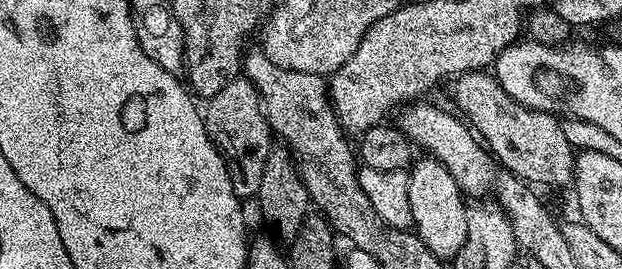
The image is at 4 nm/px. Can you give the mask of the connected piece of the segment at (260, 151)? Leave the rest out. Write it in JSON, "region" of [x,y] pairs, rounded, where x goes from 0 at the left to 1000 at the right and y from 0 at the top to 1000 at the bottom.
{"region":[[[375,290],[350,349],[338,361],[331,387],[333,494],[371,628],[375,706],[387,736],[415,732],[420,647],[426,647],[426,602],[432,602],[439,546],[439,494],[429,468],[429,424],[415,335],[395,290]]]}

